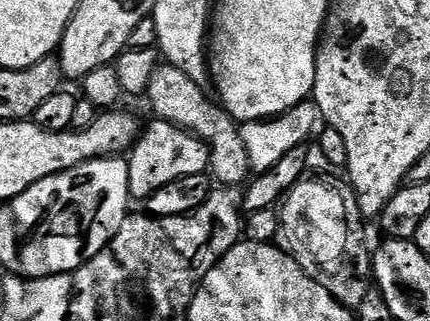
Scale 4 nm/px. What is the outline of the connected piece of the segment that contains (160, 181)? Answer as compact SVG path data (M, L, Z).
M158 120L152 123L148 130L146 127L140 133L127 158L129 192L135 200L145 200L157 192L157 188L165 188L165 184L173 184L173 180L181 180L181 176L207 174L211 161L207 145L188 130Z

